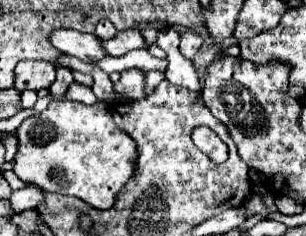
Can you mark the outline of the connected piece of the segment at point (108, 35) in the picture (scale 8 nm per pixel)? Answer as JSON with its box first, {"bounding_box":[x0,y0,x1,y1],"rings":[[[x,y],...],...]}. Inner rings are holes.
{"bounding_box":[95,19,117,41],"rings":[[[103,19],[103,21],[99,21],[99,25],[97,25],[97,29],[95,29],[95,35],[101,37],[103,41],[107,41],[107,39],[113,39],[113,37],[117,35],[117,29],[113,27],[111,21]]]}

